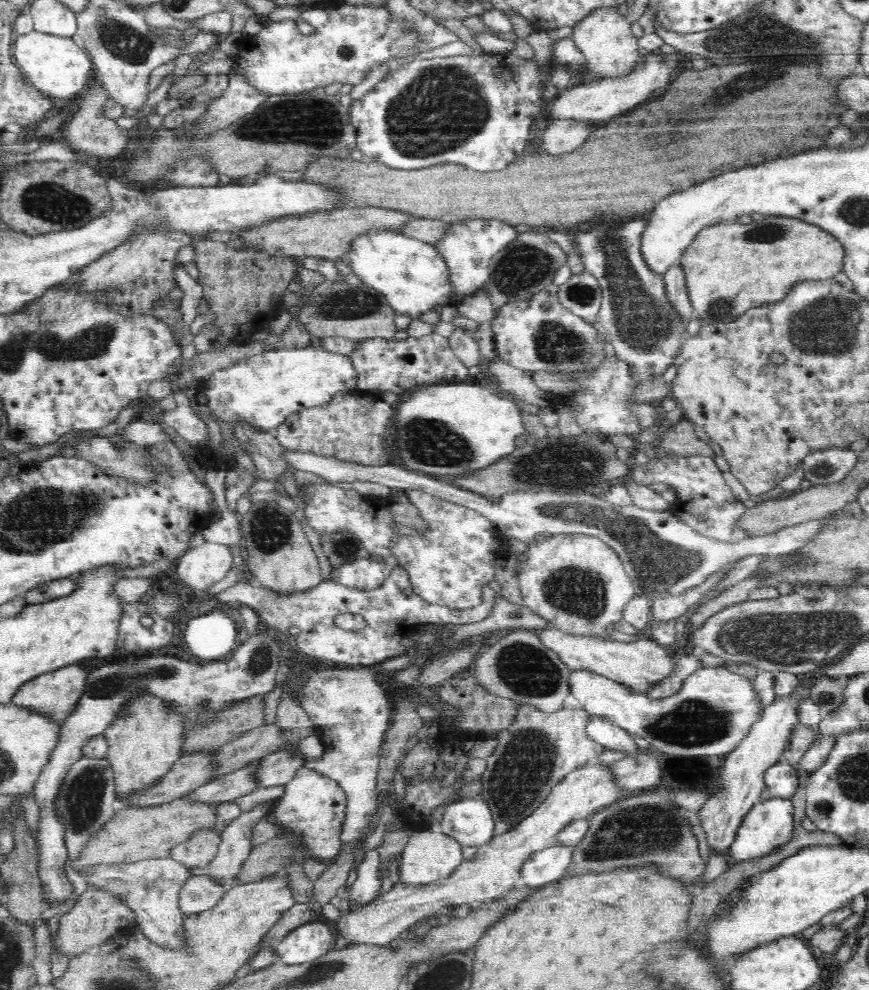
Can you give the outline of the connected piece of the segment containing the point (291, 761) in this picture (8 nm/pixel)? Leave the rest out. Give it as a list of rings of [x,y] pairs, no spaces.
[[[278,751],[260,758],[258,770],[256,770],[256,782],[258,786],[280,786],[288,784],[294,774],[305,766],[308,759],[302,753],[288,753]]]

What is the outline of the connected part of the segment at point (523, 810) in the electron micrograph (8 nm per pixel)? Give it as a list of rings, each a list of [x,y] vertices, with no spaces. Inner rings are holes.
[[[520,705],[516,711],[512,724],[498,733],[497,740],[500,740],[500,748],[486,758],[487,767],[482,777],[483,799],[489,806],[495,829],[493,836],[500,836],[512,826],[518,826],[524,818],[528,818],[544,800],[554,786],[564,780],[567,774],[584,766],[604,752],[605,746],[592,740],[585,731],[586,725],[592,714],[583,709],[566,709],[558,712],[542,712],[533,706]]]

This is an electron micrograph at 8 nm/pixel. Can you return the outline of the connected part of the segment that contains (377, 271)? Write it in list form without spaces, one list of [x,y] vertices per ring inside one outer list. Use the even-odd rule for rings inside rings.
[[[372,229],[359,234],[342,256],[361,282],[382,293],[397,312],[418,318],[436,305],[444,306],[453,293],[449,268],[433,244],[408,238],[405,234]]]

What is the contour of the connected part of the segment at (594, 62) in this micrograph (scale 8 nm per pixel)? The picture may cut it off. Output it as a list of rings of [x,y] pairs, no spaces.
[[[616,8],[592,11],[590,16],[582,18],[573,25],[571,39],[576,47],[584,54],[587,69],[597,76],[616,78],[627,75],[635,69],[645,54],[640,52],[636,37],[630,30],[630,23]]]

